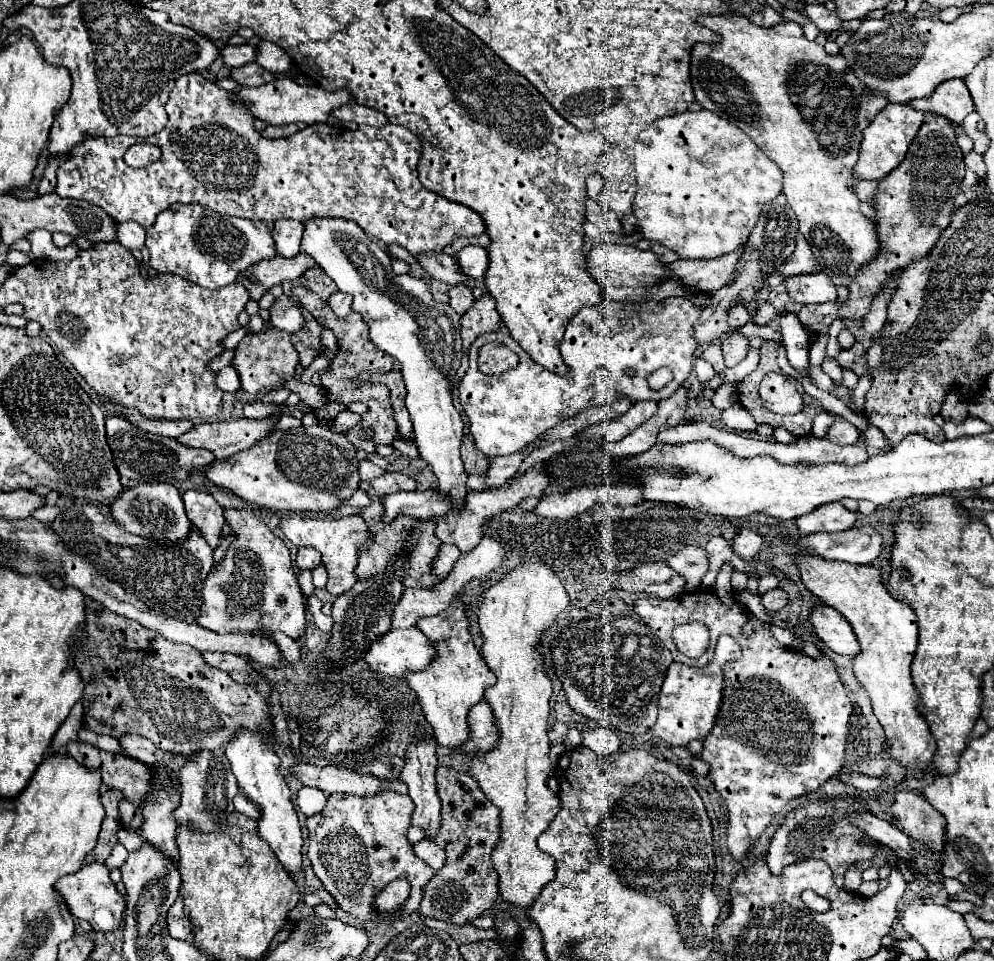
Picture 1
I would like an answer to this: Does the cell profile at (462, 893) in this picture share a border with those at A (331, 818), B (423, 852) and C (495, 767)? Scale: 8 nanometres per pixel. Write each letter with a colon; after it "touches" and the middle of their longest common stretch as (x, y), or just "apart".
A: touches (423, 889)
B: touches (444, 853)
C: touches (500, 828)

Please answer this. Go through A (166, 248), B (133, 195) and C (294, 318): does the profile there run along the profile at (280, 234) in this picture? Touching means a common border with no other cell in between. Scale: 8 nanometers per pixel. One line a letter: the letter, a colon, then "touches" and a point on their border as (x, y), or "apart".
A: touches (273, 240)
B: touches (288, 218)
C: apart

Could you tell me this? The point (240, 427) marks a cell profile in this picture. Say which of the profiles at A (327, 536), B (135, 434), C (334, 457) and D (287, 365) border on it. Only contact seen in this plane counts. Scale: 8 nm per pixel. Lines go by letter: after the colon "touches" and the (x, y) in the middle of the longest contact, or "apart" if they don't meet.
A: apart
B: touches (198, 447)
C: touches (247, 448)
D: apart

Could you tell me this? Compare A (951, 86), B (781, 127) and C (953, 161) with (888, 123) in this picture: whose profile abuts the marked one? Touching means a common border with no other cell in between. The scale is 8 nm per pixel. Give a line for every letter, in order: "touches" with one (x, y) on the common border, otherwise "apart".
A: touches (915, 108)
B: touches (861, 141)
C: touches (907, 149)

